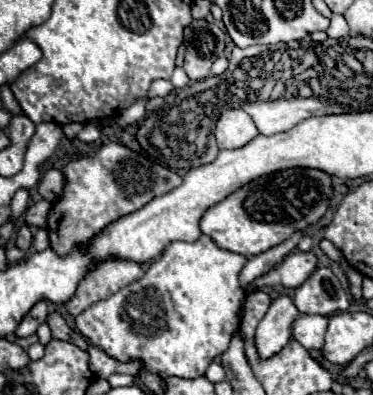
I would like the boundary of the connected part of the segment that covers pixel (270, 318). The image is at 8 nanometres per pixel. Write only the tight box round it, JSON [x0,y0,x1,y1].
[254,297,298,361]

